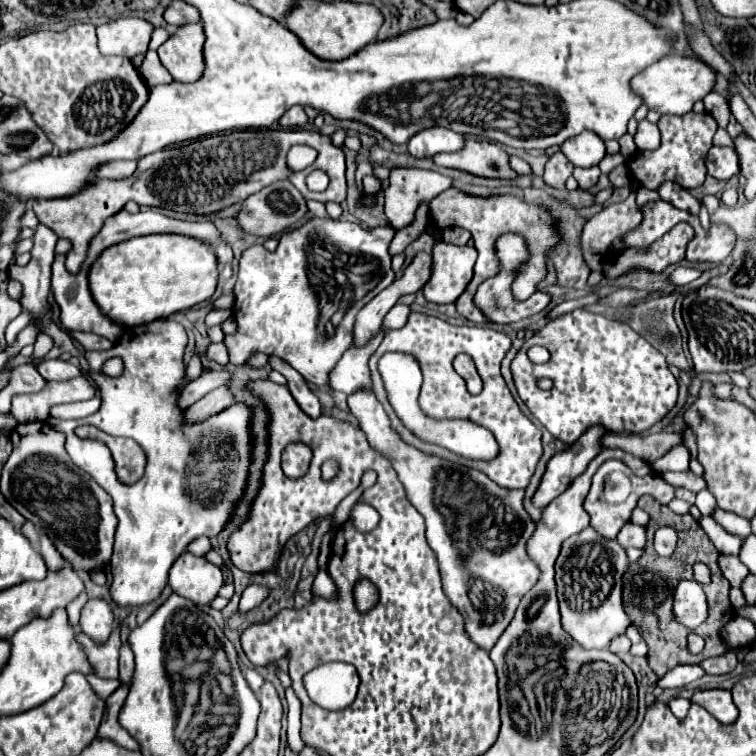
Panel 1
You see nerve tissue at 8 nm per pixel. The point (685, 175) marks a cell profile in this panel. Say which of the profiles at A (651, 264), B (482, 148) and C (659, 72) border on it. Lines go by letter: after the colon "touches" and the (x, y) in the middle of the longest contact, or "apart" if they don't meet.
A: apart
B: apart
C: touches (676, 114)

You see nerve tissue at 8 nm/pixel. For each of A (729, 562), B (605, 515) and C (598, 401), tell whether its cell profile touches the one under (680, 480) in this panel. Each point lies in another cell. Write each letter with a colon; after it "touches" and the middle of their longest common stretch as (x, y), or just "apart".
A: apart
B: touches (667, 482)
C: apart

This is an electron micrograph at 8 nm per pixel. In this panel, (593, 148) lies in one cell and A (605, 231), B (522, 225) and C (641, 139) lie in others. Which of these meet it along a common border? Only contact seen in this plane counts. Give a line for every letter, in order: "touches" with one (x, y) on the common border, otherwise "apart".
A: apart
B: apart
C: apart

